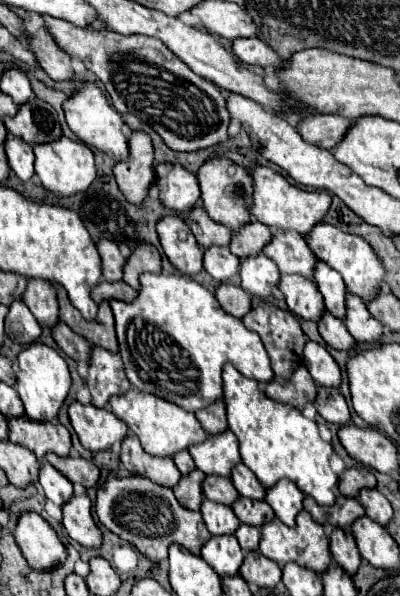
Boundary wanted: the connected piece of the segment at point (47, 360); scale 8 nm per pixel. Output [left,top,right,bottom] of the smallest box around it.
[16,342,70,422]

